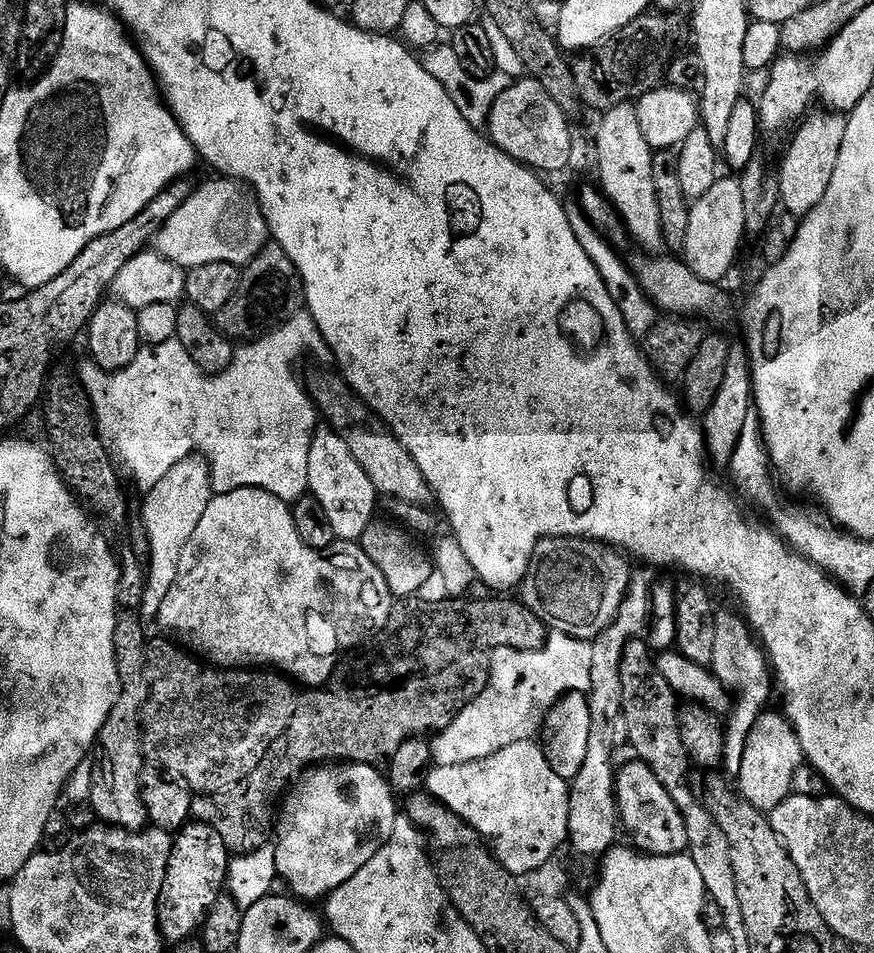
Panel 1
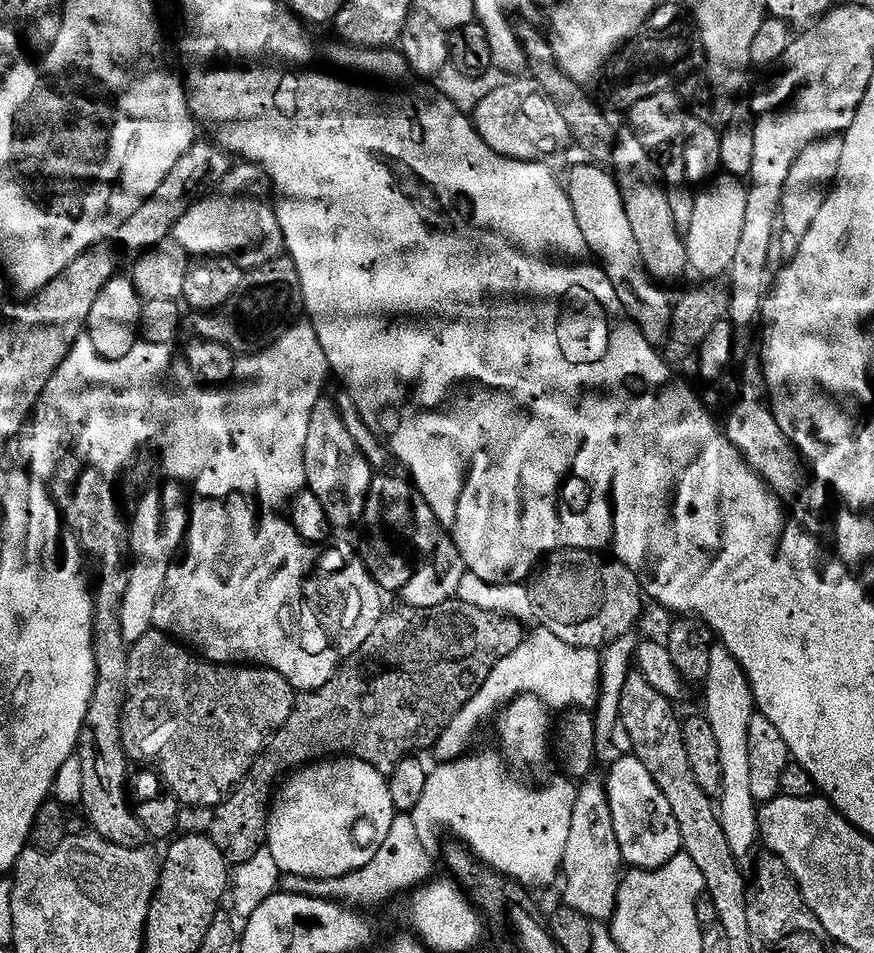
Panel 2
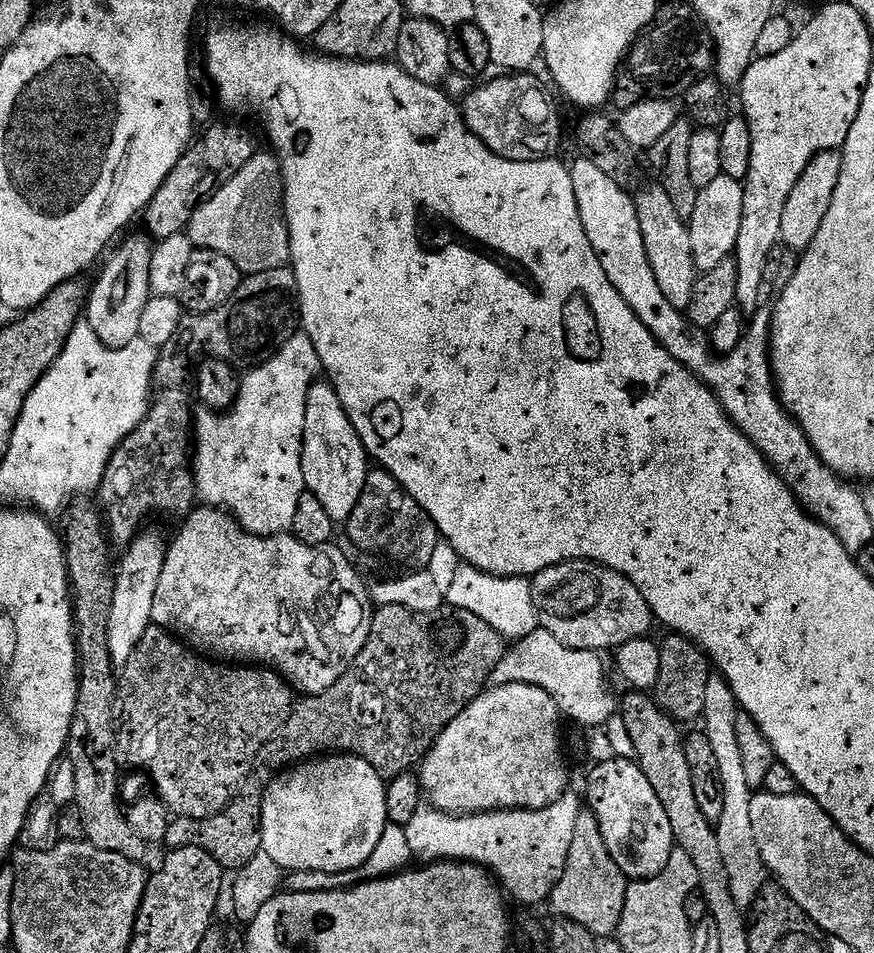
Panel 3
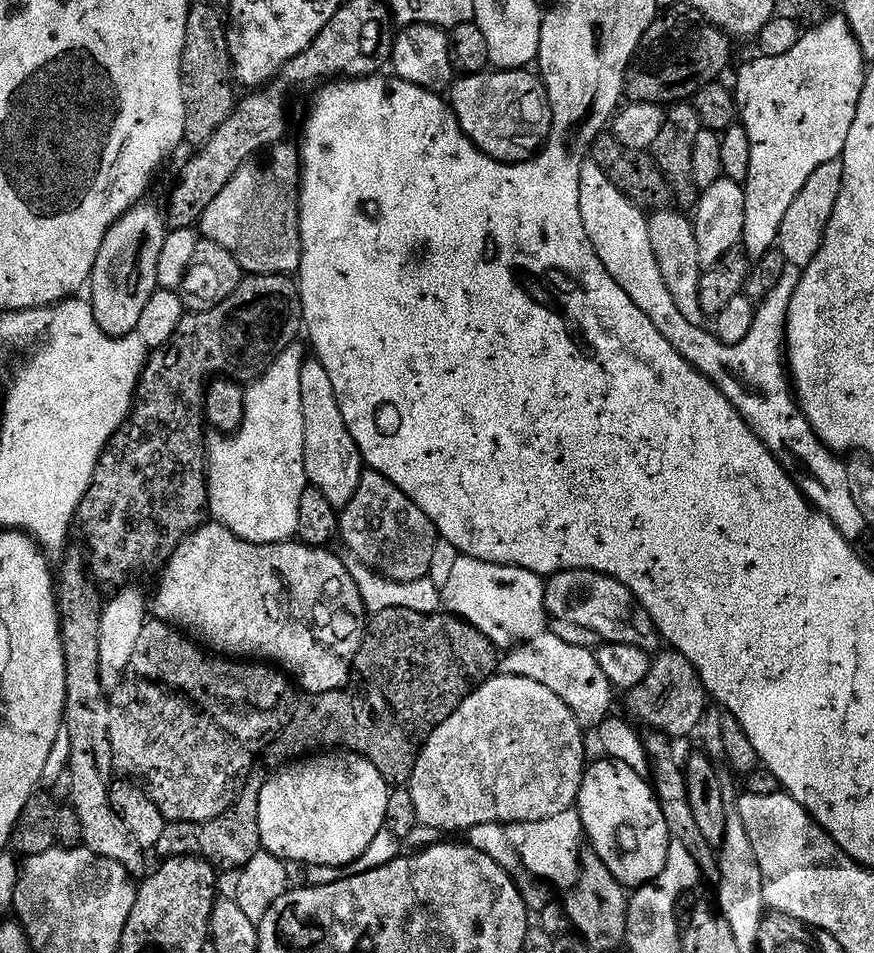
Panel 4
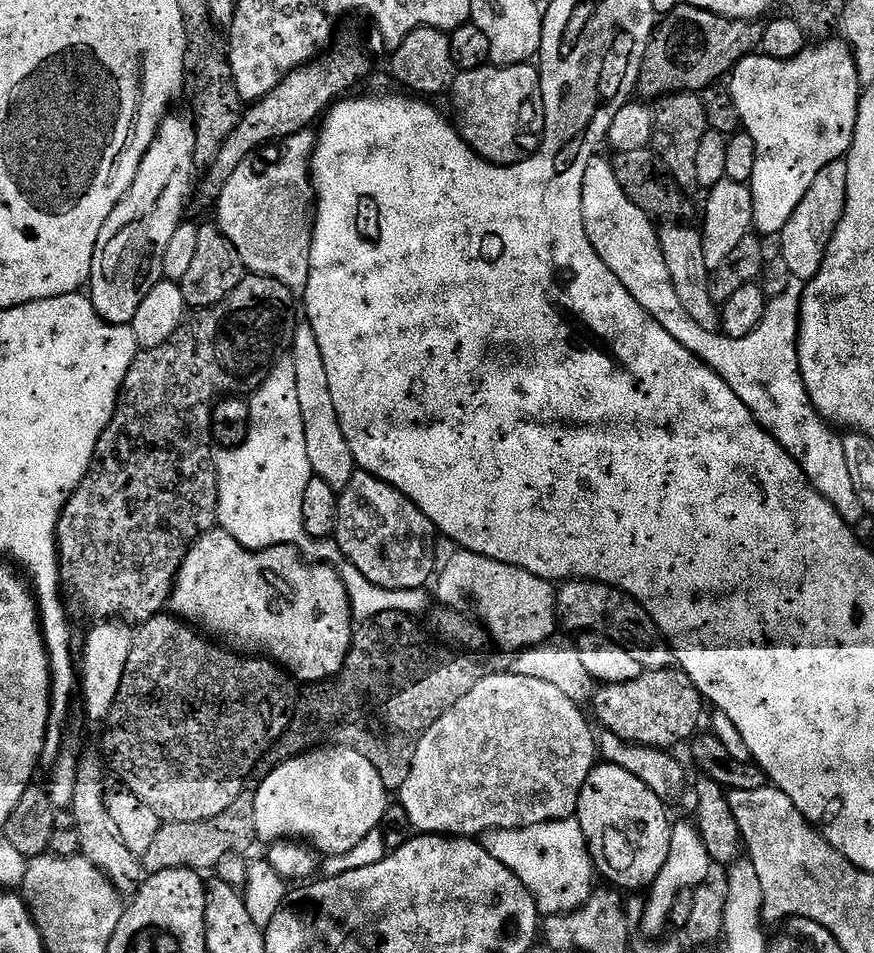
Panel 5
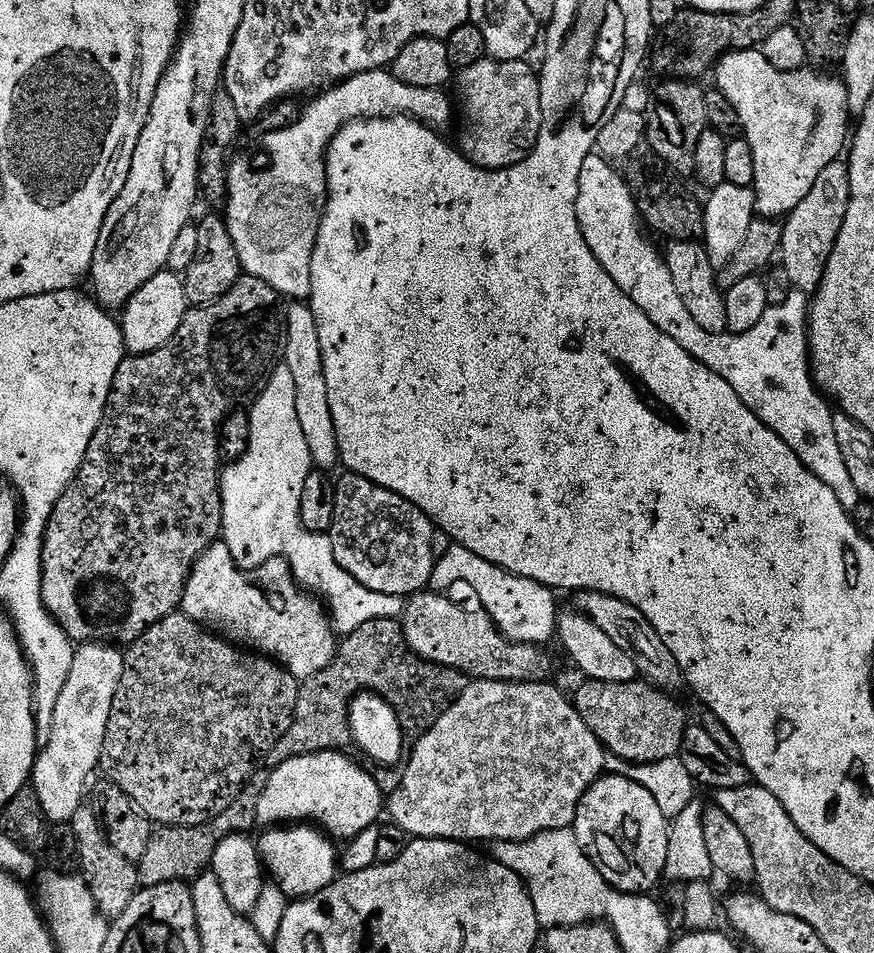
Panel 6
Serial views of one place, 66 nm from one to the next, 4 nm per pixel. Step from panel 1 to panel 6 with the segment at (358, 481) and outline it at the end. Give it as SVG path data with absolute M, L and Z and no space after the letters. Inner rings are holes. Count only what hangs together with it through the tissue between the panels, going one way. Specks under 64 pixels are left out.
M292 302L287 305L286 330L284 331L283 367L290 370L294 377L294 407L298 409L298 423L302 426L302 434L306 434L306 446L310 446L310 458L313 465L320 470L332 470L340 464L340 447L338 434L334 430L334 414L330 414L330 390L326 386L326 370L322 362L322 342L318 342L318 322L314 318L311 307L304 302Z

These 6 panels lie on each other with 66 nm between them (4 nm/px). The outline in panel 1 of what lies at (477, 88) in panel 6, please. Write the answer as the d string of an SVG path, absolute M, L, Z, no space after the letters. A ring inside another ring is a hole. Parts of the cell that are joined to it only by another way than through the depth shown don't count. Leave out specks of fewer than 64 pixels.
M520 78L494 102L486 132L497 148L524 167L540 174L560 172L572 160L572 132L568 129L568 120L558 102L546 94L539 82Z

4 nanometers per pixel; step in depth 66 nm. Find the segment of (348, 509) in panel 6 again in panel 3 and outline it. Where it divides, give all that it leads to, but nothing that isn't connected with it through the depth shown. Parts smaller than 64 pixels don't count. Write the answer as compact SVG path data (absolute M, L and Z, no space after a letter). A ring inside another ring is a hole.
M379 466L369 471L362 498L358 498L358 506L354 506L354 514L350 514L346 528L348 540L354 547L372 556L385 556L396 564L405 564L408 570L427 569L434 546L442 542L430 514L426 514L426 510L410 498L408 491Z

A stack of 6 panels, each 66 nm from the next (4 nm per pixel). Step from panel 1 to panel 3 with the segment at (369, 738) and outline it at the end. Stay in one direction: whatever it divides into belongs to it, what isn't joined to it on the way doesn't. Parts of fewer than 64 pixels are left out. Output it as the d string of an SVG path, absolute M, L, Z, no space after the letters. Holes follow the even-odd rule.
M406 606L377 607L372 613L368 641L366 646L362 646L356 661L348 667L348 671L342 678L338 678L338 682L334 682L334 686L330 686L330 690L326 690L321 696L304 696L301 704L299 701L293 707L290 718L284 723L282 730L256 755L256 764L262 771L276 774L289 766L295 766L309 758L319 757L321 754L351 754L370 762L370 766L374 766L376 773L384 777L385 781L394 780L403 772L415 769L427 756L428 751L436 745L436 739L446 730L446 726L450 726L450 722L454 722L454 718L458 718L462 714L462 710L469 704L473 704L476 697L485 691L486 685L492 679L492 671L504 657L505 651L504 637L498 634L498 630L494 630L494 626L486 626L486 622L482 622L482 618L478 618L478 614L470 614L470 610L458 610L451 606L445 606L429 612L415 612ZM256 774L249 775L232 801L217 816L208 820L195 820L185 816L175 817L166 830L164 844L173 848L201 848L212 855L226 870L246 867L255 855L262 851L262 806L266 788Z

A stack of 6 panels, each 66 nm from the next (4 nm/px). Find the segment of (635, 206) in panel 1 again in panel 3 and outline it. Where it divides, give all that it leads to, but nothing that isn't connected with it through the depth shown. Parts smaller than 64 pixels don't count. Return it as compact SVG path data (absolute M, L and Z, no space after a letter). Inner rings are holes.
M653 186L645 192L635 193L634 199L638 210L638 226L642 226L642 242L646 242L646 258L650 258L650 270L654 270L654 278L670 306L687 313L692 305L698 275L688 224L678 218L678 210L674 210L674 205L670 203L670 194L666 194L662 187Z

